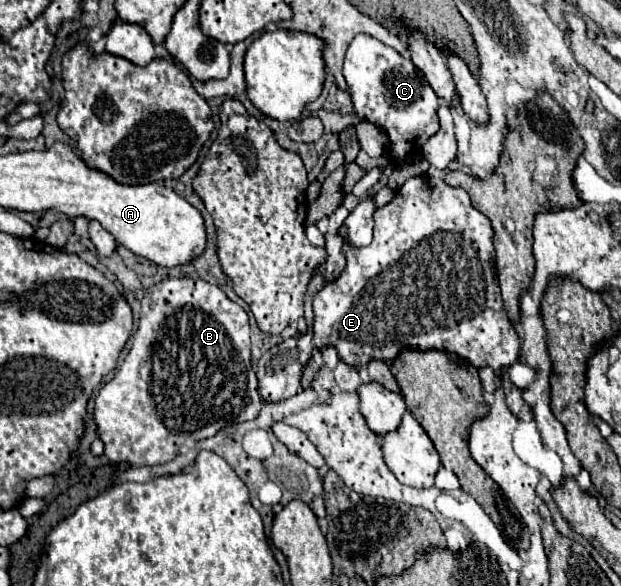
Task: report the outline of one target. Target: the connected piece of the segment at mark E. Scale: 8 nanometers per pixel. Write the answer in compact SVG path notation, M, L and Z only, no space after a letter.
M411 177L397 189L389 205L375 211L373 221L373 241L361 249L343 245L347 257L345 271L313 297L313 333L291 337L281 349L271 347L271 351L261 355L255 373L265 403L279 403L293 397L299 391L301 371L311 357L311 349L323 349L329 343L335 345L341 359L357 365L365 365L369 359L391 361L401 347L453 351L473 367L489 365L497 373L519 359L519 335L507 315L497 283L493 227L491 221L471 205L463 189L451 187L435 177Z

